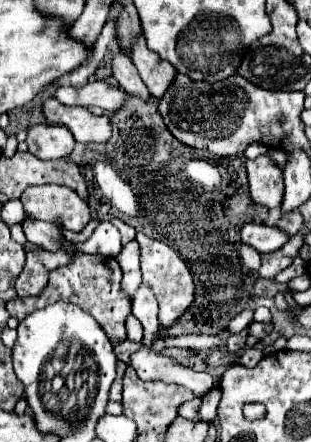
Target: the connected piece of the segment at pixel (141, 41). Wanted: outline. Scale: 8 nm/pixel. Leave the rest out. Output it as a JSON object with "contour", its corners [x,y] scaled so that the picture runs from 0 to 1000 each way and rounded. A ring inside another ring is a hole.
{"contour":[[[450,75],[437,84],[437,93],[424,97],[418,133],[424,133],[431,152],[444,156],[444,165],[463,183],[463,192],[476,197],[476,206],[495,219],[521,219],[534,197],[553,188],[553,179],[566,170],[566,156],[534,133],[521,133],[514,124],[502,124],[495,115],[482,115],[469,106],[463,75]]]}

